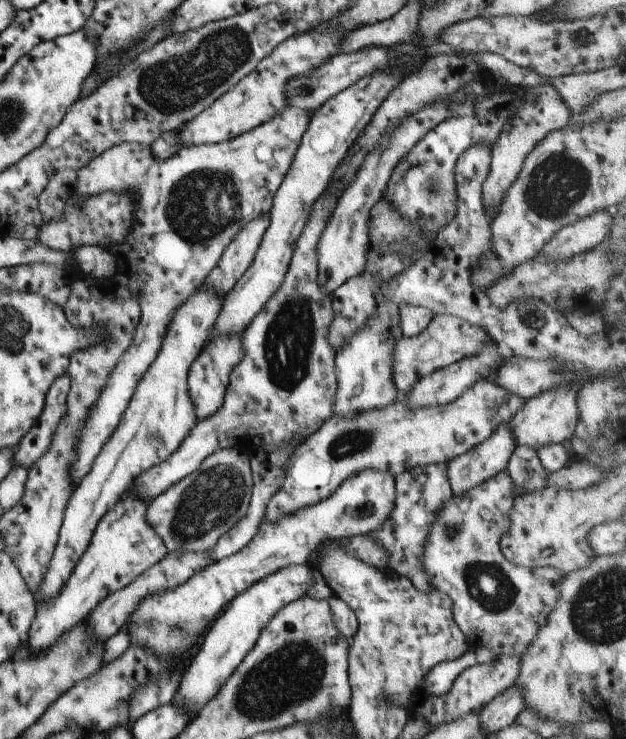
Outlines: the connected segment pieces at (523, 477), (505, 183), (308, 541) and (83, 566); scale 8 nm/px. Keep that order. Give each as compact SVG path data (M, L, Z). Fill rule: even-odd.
M514 446L505 468L519 494L531 494L548 484L548 473L541 466L536 451L526 446Z
M545 81L530 89L519 88L516 96L520 96L522 101L519 101L519 106L513 110L511 126L507 125L501 130L495 146L490 150L490 167L481 187L481 208L488 209L495 214L498 212L498 206L507 189L517 178L525 157L546 134L565 127L572 114L556 88ZM519 92L523 94L520 96Z
M365 469L346 478L331 496L285 515L276 523L267 522L263 516L254 537L235 554L216 560L179 586L143 599L128 616L131 644L147 646L155 656L179 656L195 644L205 626L215 620L215 614L250 584L283 567L307 562L324 542L368 535L377 530L389 516L394 496L393 478L389 474Z
M125 491L116 504L97 521L87 550L79 557L77 566L74 566L75 570L72 570L73 574L69 575L61 592L45 603L35 606L25 642L28 644L30 656L31 652L36 655L49 649L47 646L57 641L57 636L61 636L67 628L75 626L81 618L87 618L99 598L103 600L108 594L127 586L131 578L135 580L147 567L164 557L167 550L146 520L149 503L145 499L132 497Z

